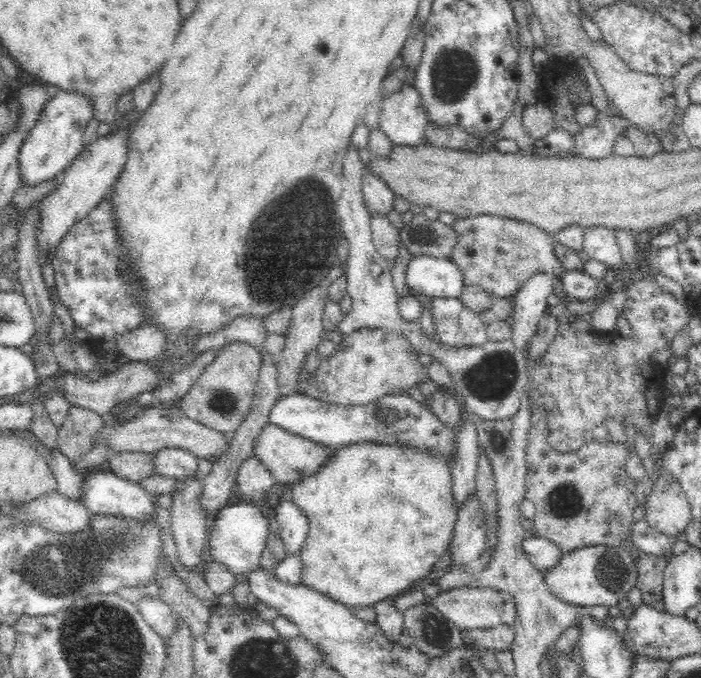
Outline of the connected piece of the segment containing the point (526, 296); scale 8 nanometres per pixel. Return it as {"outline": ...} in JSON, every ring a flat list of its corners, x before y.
{"outline":[[535,271,512,295,514,324,511,326,511,341,516,348,524,348,528,342,526,338,534,334,538,322,548,308,547,298,550,294,552,294,552,276]]}

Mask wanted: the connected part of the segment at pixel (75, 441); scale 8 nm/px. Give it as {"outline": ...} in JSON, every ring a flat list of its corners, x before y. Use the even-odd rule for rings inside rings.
{"outline":[[70,404,64,422,58,427,57,446,74,464,93,448,94,434,102,428,103,417,82,406]]}

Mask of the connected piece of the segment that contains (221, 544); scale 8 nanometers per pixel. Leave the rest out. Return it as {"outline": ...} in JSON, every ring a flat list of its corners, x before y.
{"outline":[[243,502,221,508,212,521,214,524,210,527,210,540,206,544,206,556,209,556,209,560,228,566,234,575,248,575,258,569,266,544,266,534,274,526,273,521,267,518,266,510,252,503]]}

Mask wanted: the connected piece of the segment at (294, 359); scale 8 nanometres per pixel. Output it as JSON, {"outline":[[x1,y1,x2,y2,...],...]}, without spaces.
{"outline":[[338,264,333,265,333,268,329,270,329,273,322,280,320,286,310,289,304,300,298,302,298,304,291,308,292,317,285,332,285,347,281,352,280,358,275,362,276,365,276,377,278,377,278,391,280,391,280,397,287,397,298,393,299,378,302,376,304,361,306,357,316,351,318,344,324,338,323,332,323,312,324,306,327,304,328,287,334,280,342,276,342,271]]}

